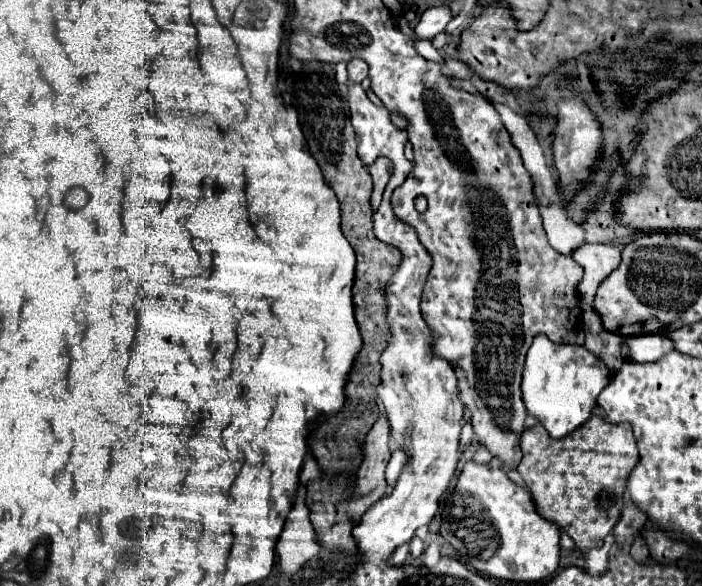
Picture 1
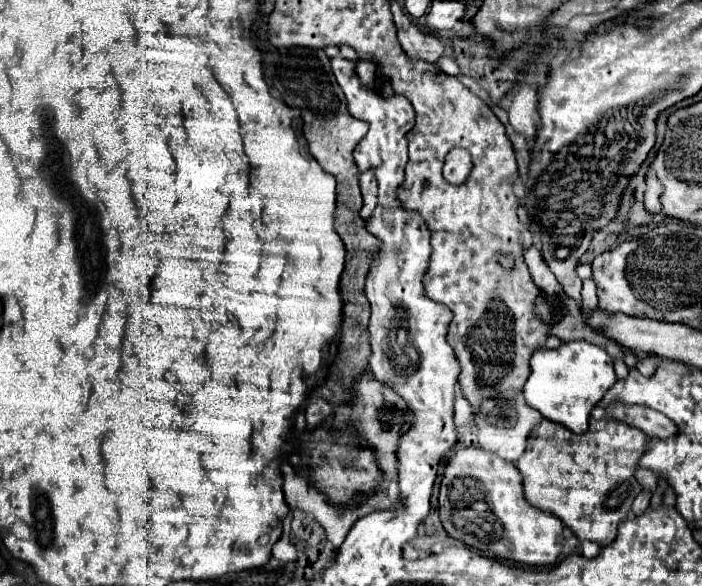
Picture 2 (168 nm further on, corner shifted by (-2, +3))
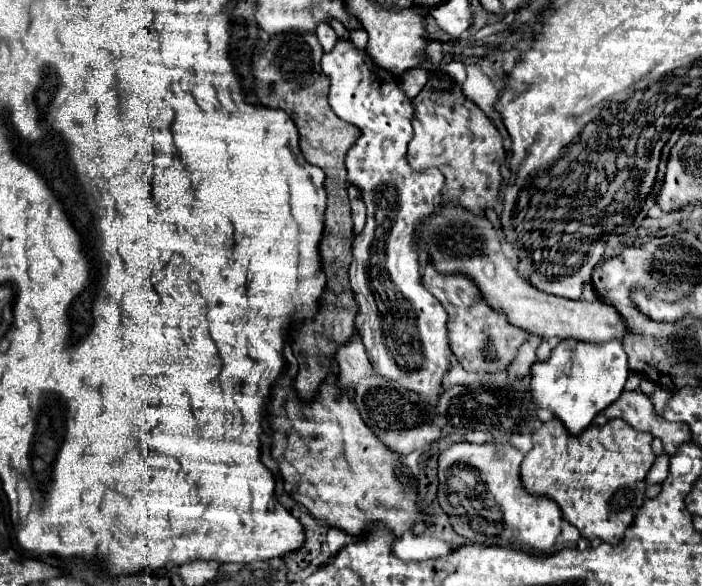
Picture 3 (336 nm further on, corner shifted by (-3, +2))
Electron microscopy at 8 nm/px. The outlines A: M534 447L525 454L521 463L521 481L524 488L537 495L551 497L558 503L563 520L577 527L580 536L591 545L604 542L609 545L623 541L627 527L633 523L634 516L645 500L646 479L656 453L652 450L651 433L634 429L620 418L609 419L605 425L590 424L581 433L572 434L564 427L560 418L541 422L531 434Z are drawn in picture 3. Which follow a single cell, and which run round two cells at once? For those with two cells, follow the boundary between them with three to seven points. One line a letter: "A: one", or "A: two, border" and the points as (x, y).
A: one

